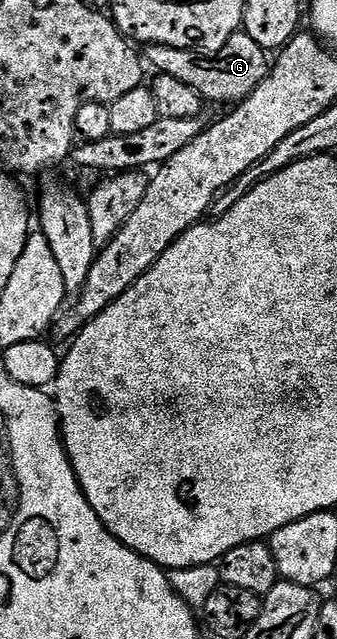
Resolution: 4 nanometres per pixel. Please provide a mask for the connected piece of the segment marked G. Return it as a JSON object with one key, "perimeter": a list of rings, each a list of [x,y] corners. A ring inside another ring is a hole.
{"perimeter":[[[243,31],[230,35],[230,39],[226,39],[226,47],[222,47],[217,53],[207,54],[195,49],[149,45],[143,50],[142,57],[151,68],[152,65],[156,68],[157,74],[171,75],[178,79],[178,83],[186,83],[186,87],[197,89],[205,102],[245,101],[260,86],[270,68],[269,54]]]}

